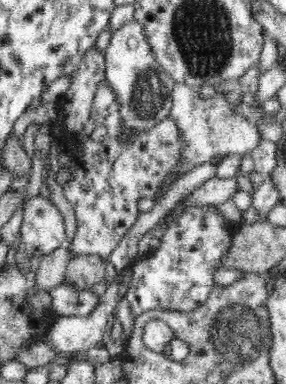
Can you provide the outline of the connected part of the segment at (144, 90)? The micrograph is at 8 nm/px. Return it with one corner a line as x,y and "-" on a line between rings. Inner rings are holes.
137,20
125,23
111,34
109,45
103,53
106,61
105,80
117,96
119,117
124,127
122,133
127,137
133,135
133,129
150,130
170,115
175,81
160,69
143,26

